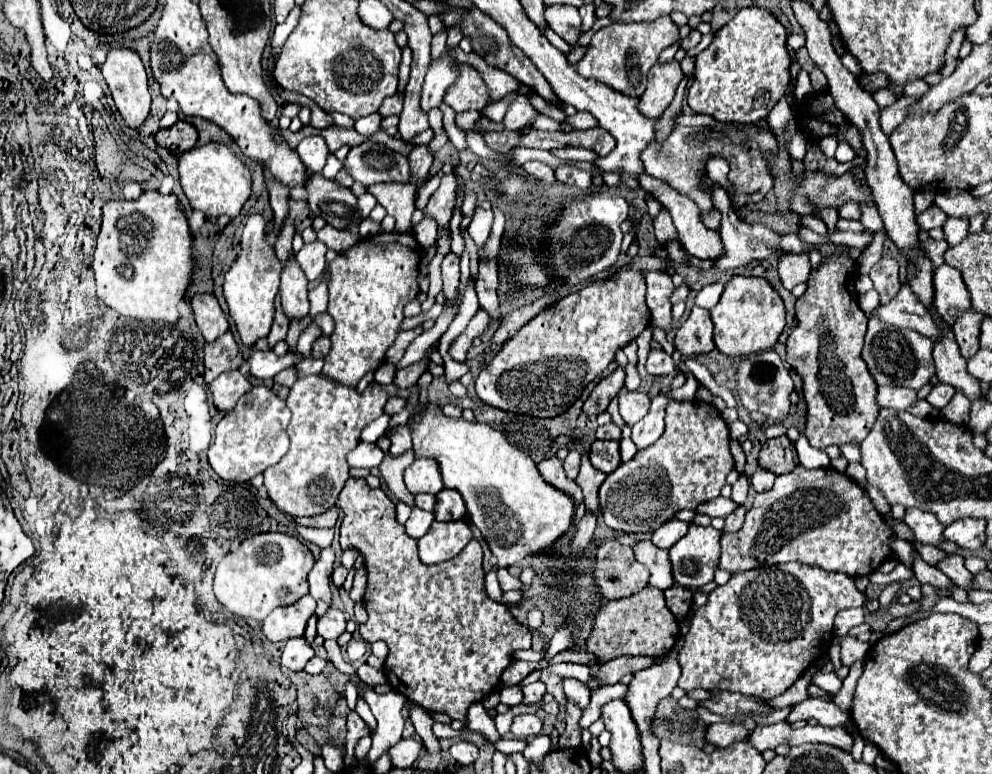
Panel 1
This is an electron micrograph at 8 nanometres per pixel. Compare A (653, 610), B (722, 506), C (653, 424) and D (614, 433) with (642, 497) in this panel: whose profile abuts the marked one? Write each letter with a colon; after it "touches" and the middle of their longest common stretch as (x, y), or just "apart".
A: apart
B: touches (706, 501)
C: touches (663, 430)
D: apart

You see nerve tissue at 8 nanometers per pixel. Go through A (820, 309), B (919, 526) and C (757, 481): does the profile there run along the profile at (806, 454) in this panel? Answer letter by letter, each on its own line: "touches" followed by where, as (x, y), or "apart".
A: touches (807, 438)
B: apart
C: apart

